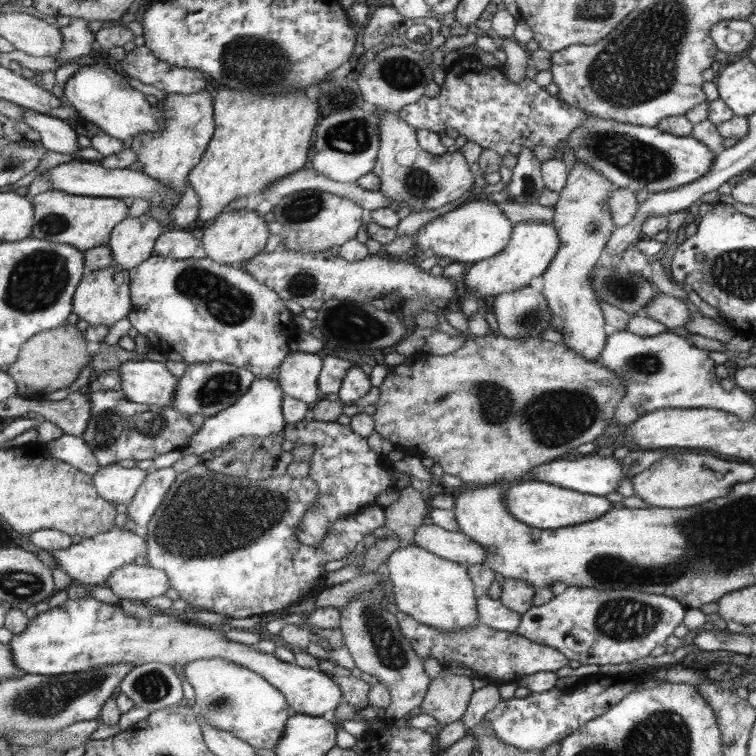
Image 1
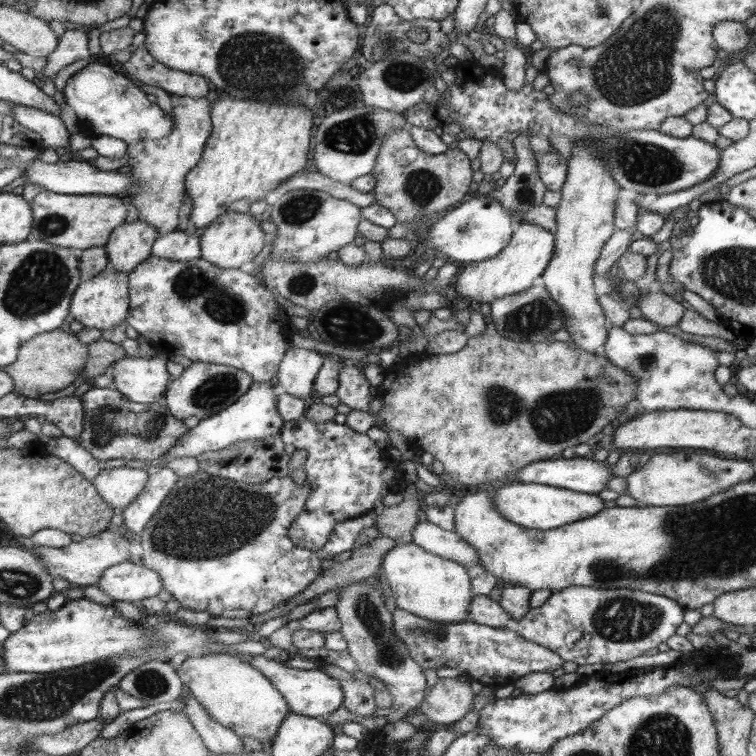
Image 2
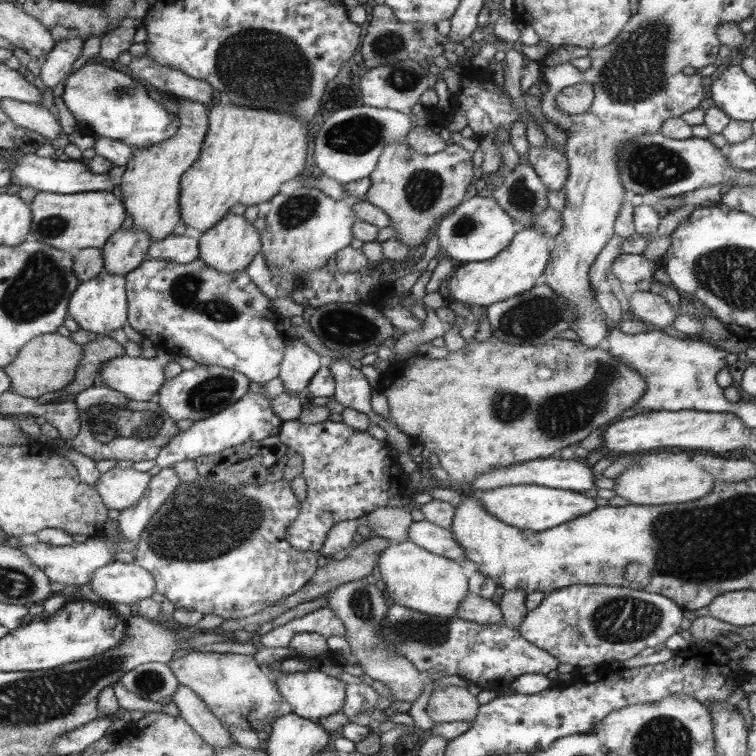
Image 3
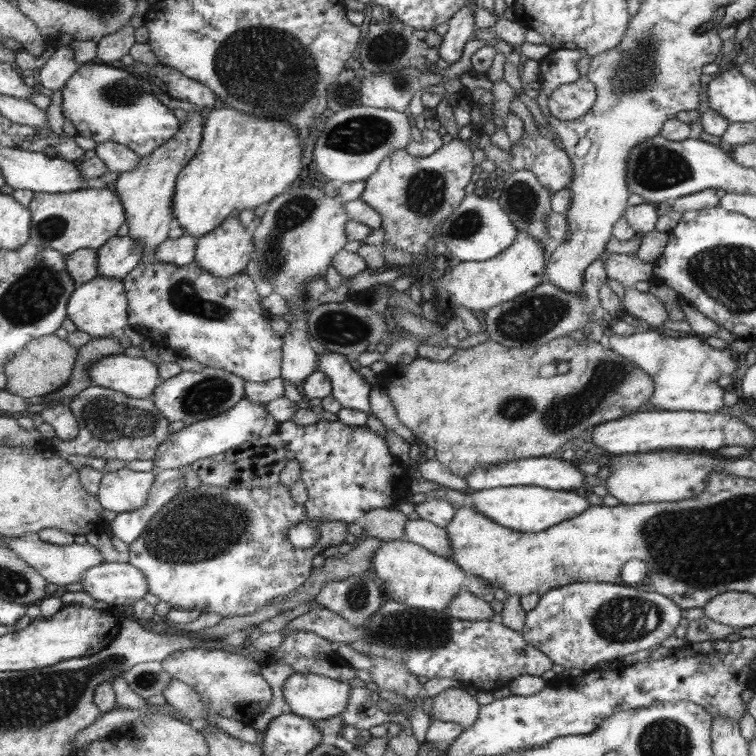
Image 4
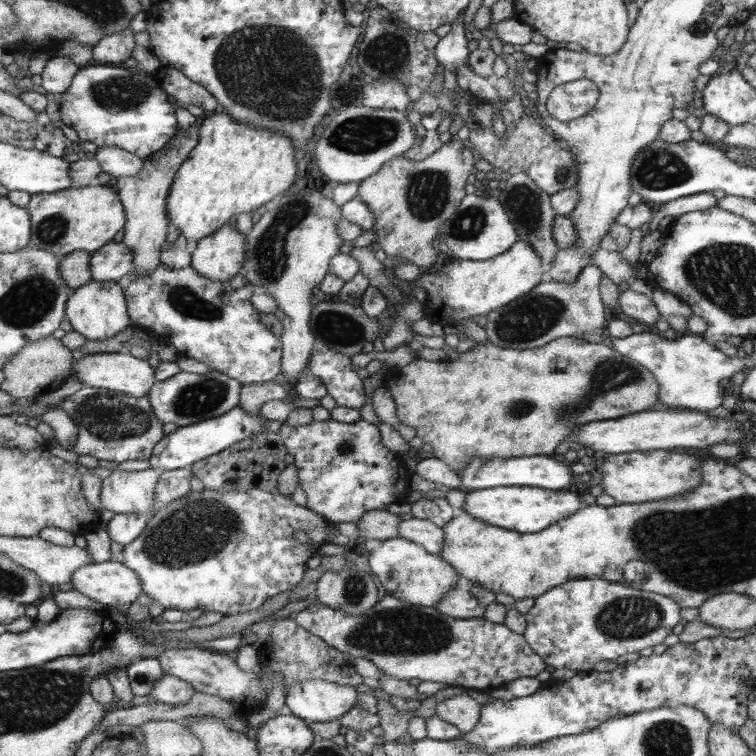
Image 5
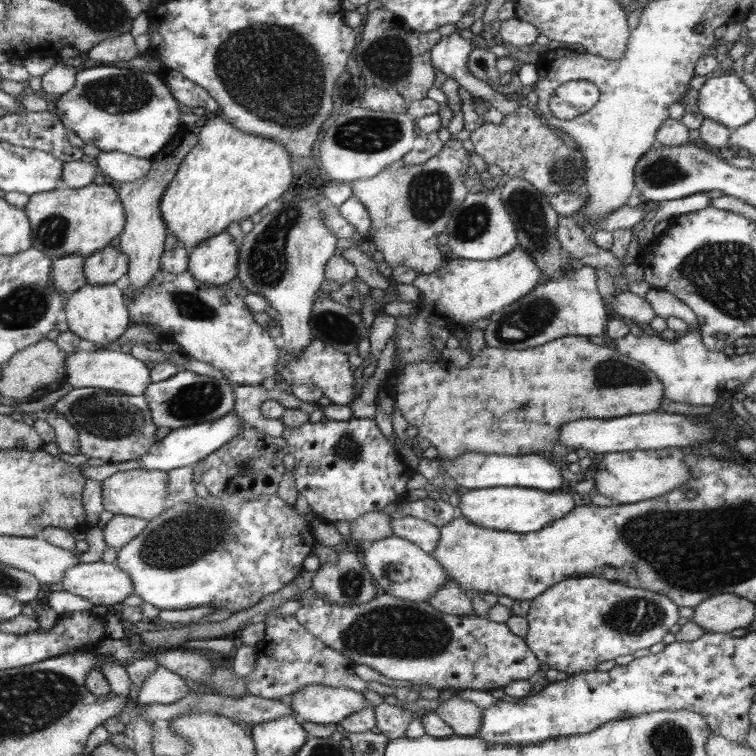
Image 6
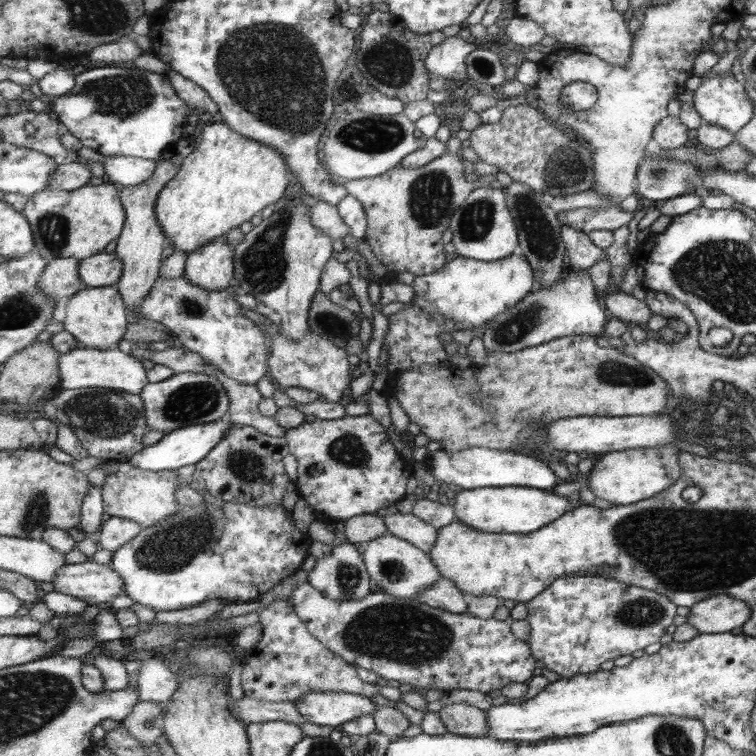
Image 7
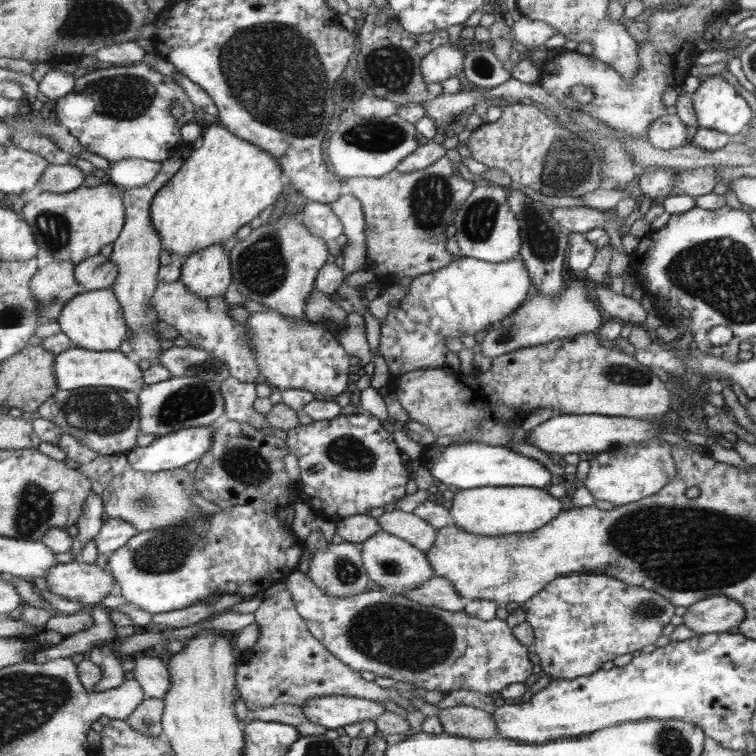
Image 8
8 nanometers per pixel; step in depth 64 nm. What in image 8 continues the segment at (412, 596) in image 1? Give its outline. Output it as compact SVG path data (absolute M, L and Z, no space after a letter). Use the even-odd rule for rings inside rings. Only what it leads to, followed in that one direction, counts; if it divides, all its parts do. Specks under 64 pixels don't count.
M379 530L373 537L361 543L363 550L364 565L367 568L367 575L371 577L375 587L386 590L394 595L403 594L404 591L411 591L419 587L419 584L426 583L435 575L427 554L422 550L392 533Z

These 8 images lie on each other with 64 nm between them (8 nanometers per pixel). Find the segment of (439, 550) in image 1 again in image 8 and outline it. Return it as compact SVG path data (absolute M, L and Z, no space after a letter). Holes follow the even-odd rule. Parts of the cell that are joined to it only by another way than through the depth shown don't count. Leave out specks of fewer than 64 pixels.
M397 509L392 512L384 511L376 520L383 531L411 542L415 548L422 550L425 554L433 546L437 535L437 528L413 512L407 513Z

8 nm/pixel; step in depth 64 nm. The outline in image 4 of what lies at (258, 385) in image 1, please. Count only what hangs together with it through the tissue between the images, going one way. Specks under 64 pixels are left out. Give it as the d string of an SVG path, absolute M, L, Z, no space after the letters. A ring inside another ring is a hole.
M244 398L219 416L186 425L183 430L172 433L167 440L164 440L155 456L155 468L159 470L180 469L180 467L191 465L198 460L231 451L243 443L247 443L248 440L266 438L266 436L277 433L280 423L276 421L276 418L270 416L263 406L264 402L255 402Z

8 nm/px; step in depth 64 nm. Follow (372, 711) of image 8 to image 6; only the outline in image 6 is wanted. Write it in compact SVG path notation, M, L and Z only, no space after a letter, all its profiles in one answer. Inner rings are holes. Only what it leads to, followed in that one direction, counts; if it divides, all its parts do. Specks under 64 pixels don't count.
M324 684L304 687L286 702L296 715L314 724L339 724L368 706L363 694L355 689L332 688Z

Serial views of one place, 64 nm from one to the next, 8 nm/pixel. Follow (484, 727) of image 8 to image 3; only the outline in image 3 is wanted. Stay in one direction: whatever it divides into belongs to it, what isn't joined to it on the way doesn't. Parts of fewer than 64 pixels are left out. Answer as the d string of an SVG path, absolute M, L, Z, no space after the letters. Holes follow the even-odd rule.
M446 685L434 689L426 710L435 723L452 725L458 722L473 722L479 714L477 697L470 694L467 688Z

